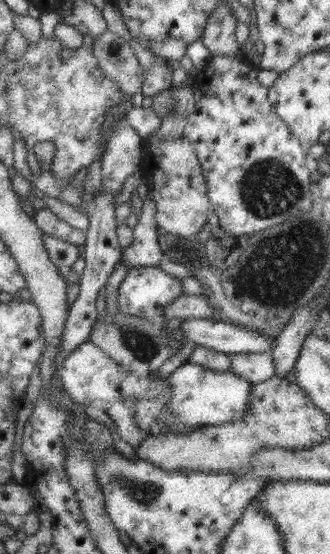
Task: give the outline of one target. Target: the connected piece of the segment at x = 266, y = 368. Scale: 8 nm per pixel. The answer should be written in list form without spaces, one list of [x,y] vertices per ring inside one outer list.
[[[238,352],[229,357],[231,372],[249,381],[251,384],[262,383],[275,375],[272,356],[262,352]]]

